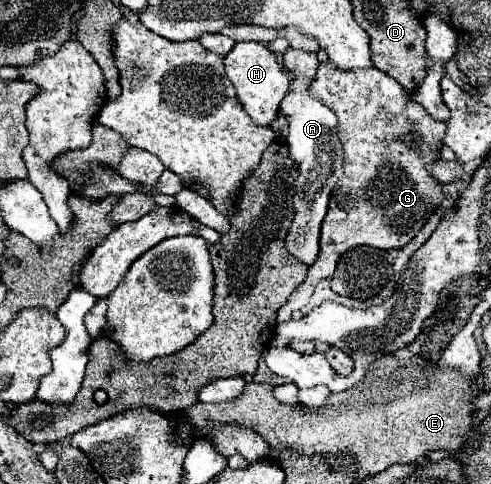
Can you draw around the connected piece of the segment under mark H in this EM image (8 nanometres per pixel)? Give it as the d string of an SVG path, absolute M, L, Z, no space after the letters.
M236 42L230 54L224 56L224 66L226 66L226 76L234 84L238 100L246 110L246 114L258 126L264 126L264 128L270 126L278 118L278 108L290 90L290 78L284 72L284 64L280 64L276 54L272 54L264 44Z

